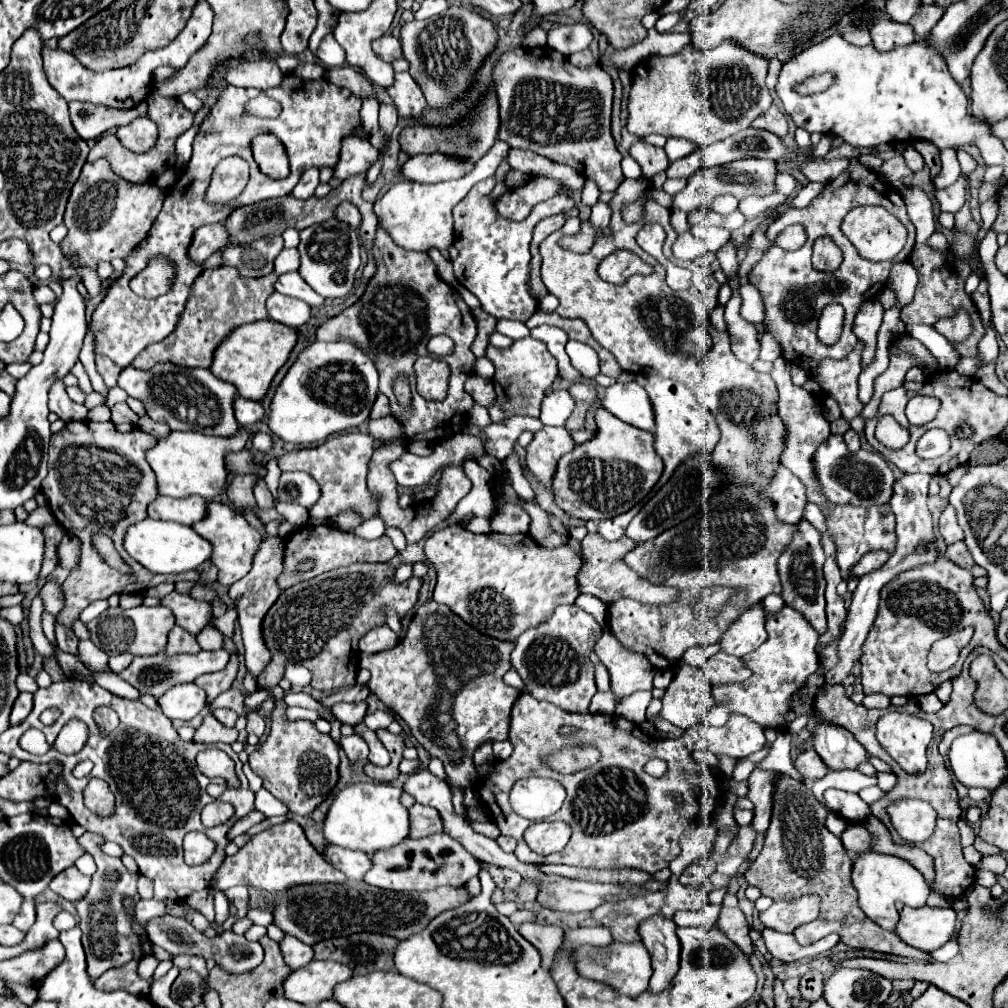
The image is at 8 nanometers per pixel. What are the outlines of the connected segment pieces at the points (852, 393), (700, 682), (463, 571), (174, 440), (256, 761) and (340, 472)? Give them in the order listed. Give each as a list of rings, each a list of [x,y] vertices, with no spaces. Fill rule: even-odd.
[[[864,342],[842,360],[822,360],[814,372],[814,380],[820,384],[824,394],[838,400],[842,416],[854,418],[862,412],[862,402],[858,400],[858,376],[862,372],[862,350]]]
[[[680,666],[672,684],[666,688],[658,716],[686,730],[694,726],[712,704],[712,682],[704,672],[700,668]]]
[[[450,524],[434,532],[424,546],[426,558],[434,564],[438,582],[434,588],[434,600],[446,604],[464,622],[474,626],[486,636],[498,640],[516,640],[526,628],[532,628],[552,614],[560,604],[572,604],[580,594],[576,584],[576,572],[580,568],[580,542],[570,540],[568,544],[546,550],[538,546],[530,534],[472,534],[458,524]]]
[[[240,426],[240,432],[232,438],[204,436],[200,432],[170,432],[164,438],[158,438],[156,446],[152,446],[146,454],[150,468],[156,474],[158,494],[166,494],[172,498],[186,498],[190,494],[198,494],[206,500],[222,494],[226,486],[228,472],[224,468],[224,456],[228,452],[238,452],[250,442],[252,434]]]
[[[258,686],[258,688],[268,690],[274,700],[274,708],[270,714],[272,726],[264,744],[250,754],[248,764],[252,772],[256,772],[262,778],[262,786],[274,798],[286,804],[292,814],[308,816],[338,782],[338,764],[340,764],[338,744],[330,736],[318,732],[314,722],[310,720],[294,720],[294,722],[288,720],[284,716],[286,702],[284,702],[284,690],[280,686],[276,688]]]
[[[352,432],[352,434],[334,436],[318,448],[288,452],[278,460],[278,466],[282,472],[306,472],[318,482],[320,500],[308,510],[310,518],[328,520],[348,508],[358,510],[364,518],[376,512],[376,502],[366,488],[366,472],[368,472],[370,456],[374,452],[374,442],[376,440],[370,434]]]

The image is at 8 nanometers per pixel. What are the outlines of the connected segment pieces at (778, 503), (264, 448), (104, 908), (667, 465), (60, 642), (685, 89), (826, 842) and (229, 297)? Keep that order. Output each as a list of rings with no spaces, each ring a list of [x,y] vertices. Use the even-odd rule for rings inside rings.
[[[778,464],[774,476],[762,488],[762,498],[774,502],[774,514],[784,524],[796,524],[806,504],[804,484],[800,484],[800,480],[782,464]]]
[[[264,432],[254,434],[252,448],[254,450],[260,450],[260,452],[270,452],[272,450],[272,438],[270,438],[270,434],[264,434]]]
[[[84,832],[78,838],[78,844],[84,848],[84,852],[88,852],[96,866],[98,872],[92,876],[92,886],[88,890],[88,894],[76,902],[76,910],[80,916],[80,930],[82,934],[82,946],[86,950],[86,964],[88,964],[88,976],[94,982],[96,978],[100,978],[106,970],[116,968],[120,964],[126,964],[128,960],[132,960],[134,956],[138,956],[138,940],[132,934],[130,928],[130,918],[126,916],[124,908],[122,908],[122,896],[126,894],[136,894],[136,882],[138,882],[138,874],[132,874],[120,858],[112,858],[108,854],[102,852],[102,844],[104,838],[100,834],[94,832]]]
[[[636,374],[634,380],[648,392],[648,398],[654,408],[654,422],[656,422],[656,432],[654,432],[654,450],[656,454],[664,460],[664,472],[662,480],[666,482],[676,466],[690,454],[712,454],[720,430],[716,426],[716,420],[710,418],[708,412],[704,412],[702,406],[694,400],[692,392],[678,380],[668,380],[662,376],[640,376]]]
[[[55,623],[55,643],[63,652],[78,655],[79,640],[75,636],[73,630]]]
[[[732,40],[710,52],[696,52],[692,44],[672,56],[650,56],[632,70],[632,90],[628,94],[628,132],[634,136],[662,134],[666,138],[686,138],[700,148],[724,140],[752,124],[752,120],[772,106],[764,84],[768,60],[754,52],[744,52]]]
[[[776,776],[776,788],[774,788],[774,794],[772,794],[772,822],[770,822],[770,830],[766,834],[766,840],[764,840],[764,848],[760,850],[758,858],[750,862],[744,878],[750,886],[756,886],[762,890],[764,896],[770,896],[772,900],[784,900],[784,898],[798,898],[802,894],[818,894],[822,898],[822,904],[820,904],[820,916],[810,922],[810,924],[803,924],[794,931],[796,942],[801,945],[808,946],[808,944],[814,944],[818,942],[820,938],[836,932],[840,936],[840,942],[844,942],[846,946],[850,948],[860,948],[860,950],[874,950],[874,952],[884,952],[884,954],[896,954],[896,956],[904,956],[904,958],[910,958],[910,960],[920,960],[920,962],[930,962],[930,956],[922,950],[916,950],[904,942],[900,942],[900,938],[896,936],[896,932],[888,932],[884,928],[880,928],[876,922],[872,922],[868,916],[864,916],[864,912],[860,910],[858,906],[858,896],[856,896],[856,890],[852,886],[852,880],[850,880],[850,868],[852,868],[852,860],[848,856],[848,852],[870,852],[872,850],[872,842],[874,842],[874,836],[872,832],[868,832],[864,826],[856,824],[848,824],[848,828],[844,830],[844,834],[838,838],[834,836],[828,828],[826,828],[826,816],[828,816],[828,810],[824,810],[824,806],[814,798],[812,790],[792,778],[792,776]]]
[[[228,266],[204,270],[192,285],[185,311],[176,330],[162,342],[144,348],[144,352],[140,352],[140,356],[136,356],[130,366],[138,370],[148,370],[158,362],[172,362],[176,366],[186,368],[210,368],[216,346],[232,328],[268,318],[266,298],[272,294],[272,284],[276,278],[278,276],[274,272],[262,278],[244,278],[240,276],[240,272],[236,272],[236,268]]]

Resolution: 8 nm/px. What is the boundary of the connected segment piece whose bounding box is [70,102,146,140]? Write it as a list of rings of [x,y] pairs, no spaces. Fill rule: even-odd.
[[[70,102],[72,126],[84,140],[92,140],[114,126],[124,126],[136,116],[146,116],[146,102],[138,104],[132,110],[118,110],[118,108],[114,110],[114,108],[104,108],[100,104]]]

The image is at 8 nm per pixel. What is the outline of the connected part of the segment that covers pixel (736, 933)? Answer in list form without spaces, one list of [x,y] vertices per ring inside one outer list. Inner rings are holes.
[[[722,906],[720,910],[720,918],[718,918],[718,928],[728,934],[728,938],[732,938],[746,954],[752,952],[752,940],[748,936],[748,922],[742,914],[742,910],[736,906],[736,908],[728,908],[728,906]]]

